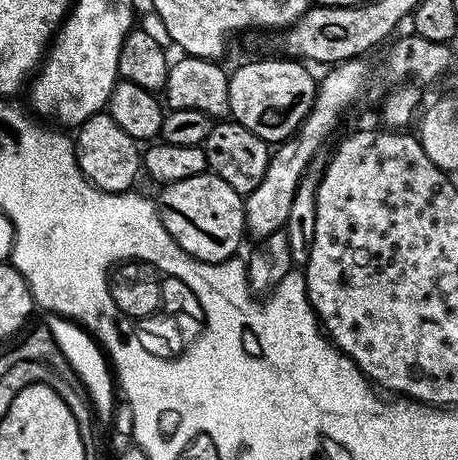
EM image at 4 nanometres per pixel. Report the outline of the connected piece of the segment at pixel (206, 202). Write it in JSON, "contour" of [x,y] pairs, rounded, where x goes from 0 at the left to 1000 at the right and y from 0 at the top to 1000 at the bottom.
{"contour":[[[450,376],[408,385],[400,393],[362,398],[349,409],[352,478],[373,515],[417,559],[437,572],[483,572],[520,552],[526,517],[537,517],[535,435],[496,393]]]}

